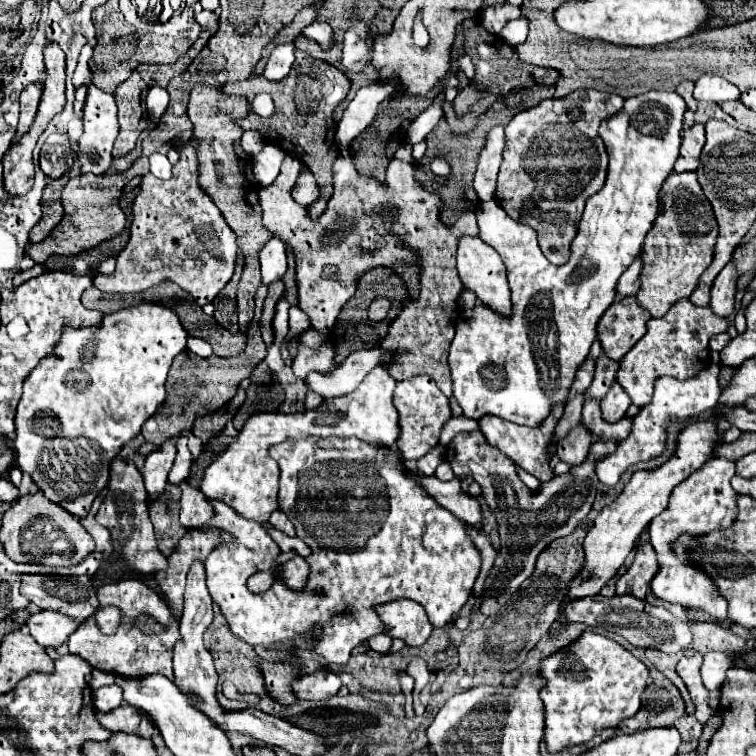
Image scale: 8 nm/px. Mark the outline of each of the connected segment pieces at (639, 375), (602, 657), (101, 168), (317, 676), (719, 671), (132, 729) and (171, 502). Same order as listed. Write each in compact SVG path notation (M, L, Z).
M690 299L676 301L664 317L652 317L648 321L646 335L620 359L618 383L628 393L630 401L644 407L652 401L654 381L662 375L686 381L710 365L708 341L716 333L726 333L728 319L712 313L710 307L696 307Z
M586 631L576 643L554 653L542 661L540 675L546 679L546 687L540 691L540 699L546 709L546 733L544 743L548 753L560 753L564 749L584 745L596 737L602 729L618 727L622 719L634 717L640 709L640 695L652 681L644 663L640 663L630 651L620 647L616 641L602 637L598 633Z
M96 85L88 87L88 99L84 105L84 135L78 141L80 153L78 159L82 161L82 173L104 175L112 163L112 145L118 135L118 117L116 117L116 103L114 95L98 89Z
M316 671L310 675L302 675L292 683L292 689L298 699L306 701L326 701L340 691L340 677L334 673Z
M706 653L704 655L704 661L702 661L702 667L700 667L700 675L702 675L702 683L708 691L714 691L714 689L720 689L720 685L724 683L724 677L726 677L726 667L718 665L716 663L716 657L718 655L726 655L726 653Z
M122 705L104 715L98 713L98 719L112 733L132 733L132 735L138 735L144 739L154 737L154 727L150 725L150 721L144 717L138 717L138 713L132 705Z
M164 493L164 501L158 499L158 501L150 503L150 519L154 523L158 549L164 557L170 557L172 549L180 543L184 533L188 533L188 529L184 529L184 525L180 525L178 515L180 515L178 495L168 497L168 493Z

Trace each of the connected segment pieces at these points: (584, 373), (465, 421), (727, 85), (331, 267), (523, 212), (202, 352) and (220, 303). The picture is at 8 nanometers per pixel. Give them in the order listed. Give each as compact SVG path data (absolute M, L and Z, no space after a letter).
M594 341L588 359L580 365L580 369L578 369L578 373L576 373L576 381L574 381L574 385L572 385L572 397L574 397L576 393L584 393L584 391L588 389L588 385L592 383L592 379L594 379L594 363L596 363L596 359L598 359L600 353L603 353L603 349L600 347L598 341Z
M454 417L454 419L448 419L444 429L442 429L442 435L440 435L440 445L448 445L448 441L452 441L452 437L456 437L458 433L462 431L472 431L478 427L478 421L472 421L468 417Z
M704 75L694 83L696 101L712 101L712 103L720 105L724 101L732 101L738 97L740 97L738 87L718 75Z
M342 151L334 161L334 193L320 219L312 221L308 211L290 197L298 171L300 161L288 157L282 163L276 181L264 187L258 195L264 209L264 225L274 237L288 243L296 255L298 305L310 317L310 327L318 333L334 329L340 309L356 293L358 281L366 271L374 267L390 267L398 259L418 261L422 265L420 297L418 301L404 303L380 347L396 351L394 361L386 365L386 371L392 373L396 381L428 375L440 389L444 389L446 397L450 397L452 377L448 367L448 347L460 315L456 299L464 289L456 273L456 243L462 235L478 235L474 213L464 211L454 227L446 227L438 219L440 197L420 189L410 163L392 159L386 169L386 185L380 185L374 177L358 175L350 153Z
M578 89L562 99L544 99L540 105L520 111L506 125L506 147L498 173L496 201L518 223L530 225L538 233L540 249L554 265L564 265L570 257L570 243L578 233L578 221L584 211L584 203L606 181L608 153L598 135L600 121L618 113L624 99L620 95L602 93L594 89Z
M192 336L187 337L186 347L188 351L202 358L206 358L213 354L213 350L207 341L199 338L194 338Z
M240 253L238 261L236 261L236 271L234 277L230 279L230 283L220 291L220 295L212 301L214 305L214 319L220 327L238 333L238 315L236 315L236 289L238 289L238 281L242 275L242 265L244 265L244 257Z

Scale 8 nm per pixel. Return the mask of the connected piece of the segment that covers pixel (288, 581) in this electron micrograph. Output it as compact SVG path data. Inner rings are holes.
M294 557L292 561L288 561L282 567L280 579L290 589L302 589L304 587L304 581L308 581L308 561L302 563L300 557Z

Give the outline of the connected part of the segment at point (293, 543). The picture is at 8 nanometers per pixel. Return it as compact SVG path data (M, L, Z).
M264 523L264 527L268 529L268 533L272 535L272 539L278 543L278 547L280 547L284 553L296 551L296 553L302 555L302 557L308 557L308 553L312 553L312 551L308 549L308 545L306 545L302 539L298 539L298 537L288 537L286 533L274 529L270 523Z

